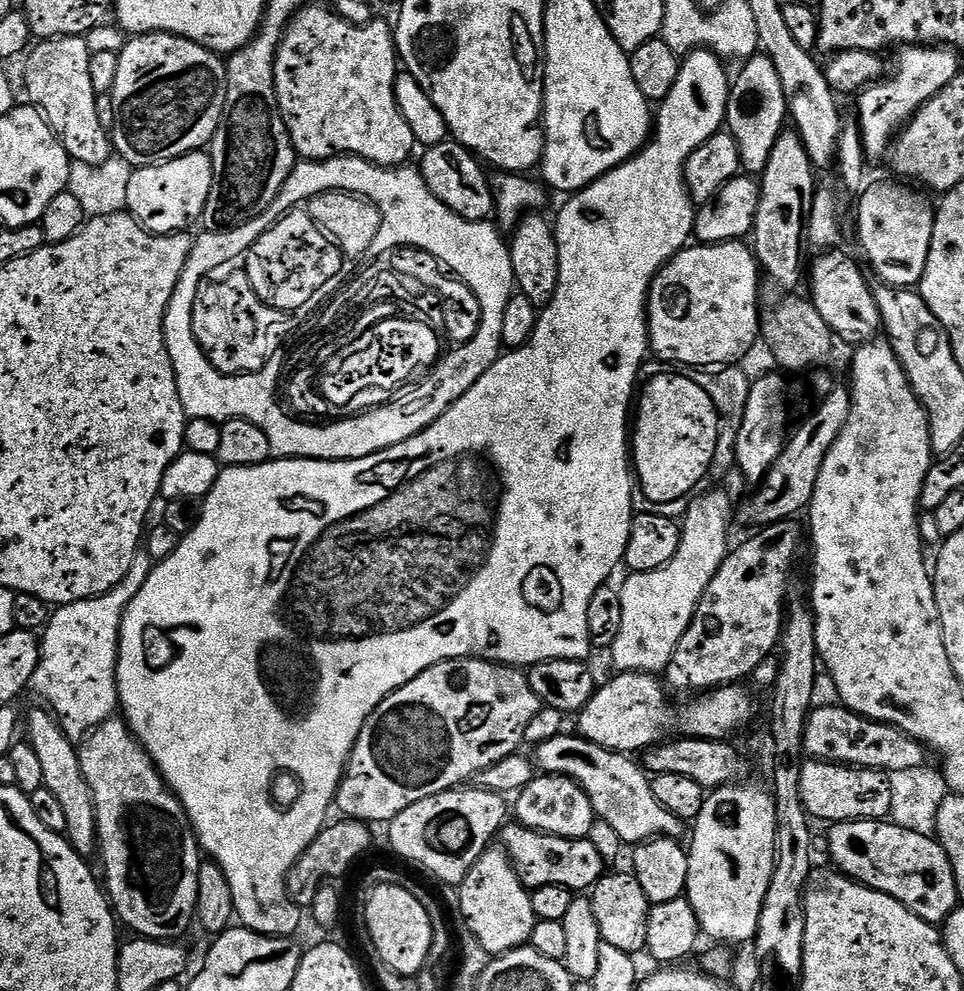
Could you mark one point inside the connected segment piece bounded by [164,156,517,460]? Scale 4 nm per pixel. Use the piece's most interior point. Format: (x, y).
(434, 290)

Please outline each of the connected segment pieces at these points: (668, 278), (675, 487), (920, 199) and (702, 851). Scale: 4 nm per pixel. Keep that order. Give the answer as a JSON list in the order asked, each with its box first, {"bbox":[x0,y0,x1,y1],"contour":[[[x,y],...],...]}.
[{"bbox":[648,240,762,370],"contour":[[[731,240],[725,244],[701,244],[685,247],[677,252],[673,260],[669,260],[652,281],[652,287],[648,293],[648,343],[654,356],[665,360],[668,364],[685,364],[688,370],[712,370],[717,366],[732,366],[758,344],[758,337],[762,332],[762,311],[756,305],[756,299],[760,296],[760,280],[762,284],[762,273],[759,264],[756,263],[756,253],[747,243],[739,240]]]},{"bbox":[630,375,718,506],"contour":[[[691,375],[656,376],[645,386],[644,393],[642,392],[643,388],[639,393],[638,407],[634,412],[630,456],[634,461],[634,476],[638,481],[639,491],[640,488],[644,491],[645,498],[652,503],[649,505],[664,506],[660,504],[672,504],[683,496],[691,497],[701,487],[699,484],[705,483],[708,467],[714,458],[718,442],[718,414],[710,394],[706,394],[706,390],[702,390],[700,383]]]},{"bbox":[858,182,935,288],"contour":[[[880,182],[863,189],[865,192],[858,202],[858,236],[867,258],[873,263],[873,270],[883,283],[912,288],[919,285],[925,272],[935,209],[920,193],[910,189],[913,187],[901,185]]]},{"bbox":[686,782,776,945],"contour":[[[733,782],[724,785],[722,788],[709,791],[707,793],[704,805],[702,806],[702,814],[698,814],[694,821],[696,829],[692,832],[692,848],[687,849],[688,853],[688,886],[686,889],[686,899],[690,902],[690,906],[694,910],[694,914],[700,923],[701,933],[705,937],[708,936],[712,942],[723,942],[725,945],[744,944],[755,941],[756,931],[758,930],[758,922],[762,914],[762,906],[766,898],[766,890],[772,881],[772,875],[776,869],[776,802],[767,787],[759,788],[756,784],[744,784],[745,782]]]}]

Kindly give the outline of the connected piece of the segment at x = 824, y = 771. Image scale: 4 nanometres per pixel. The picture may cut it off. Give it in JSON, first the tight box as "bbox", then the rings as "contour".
{"bbox":[800,759,891,821],"contour":[[[805,759],[800,765],[802,802],[813,821],[882,820],[891,810],[891,782],[882,772],[831,764],[825,760]]]}

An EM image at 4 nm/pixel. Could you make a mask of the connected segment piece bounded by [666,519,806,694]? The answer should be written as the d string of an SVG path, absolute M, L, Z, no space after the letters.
M790 519L761 527L757 536L750 537L737 548L735 545L725 556L710 586L706 586L702 594L692 625L686 634L682 634L667 666L666 684L671 691L673 688L676 692L703 694L709 690L739 685L760 663L761 667L777 651L780 633L784 630L786 605L789 603L788 579L792 576L792 563L800 552L800 543L806 540L805 529L803 532L796 523L795 519Z

